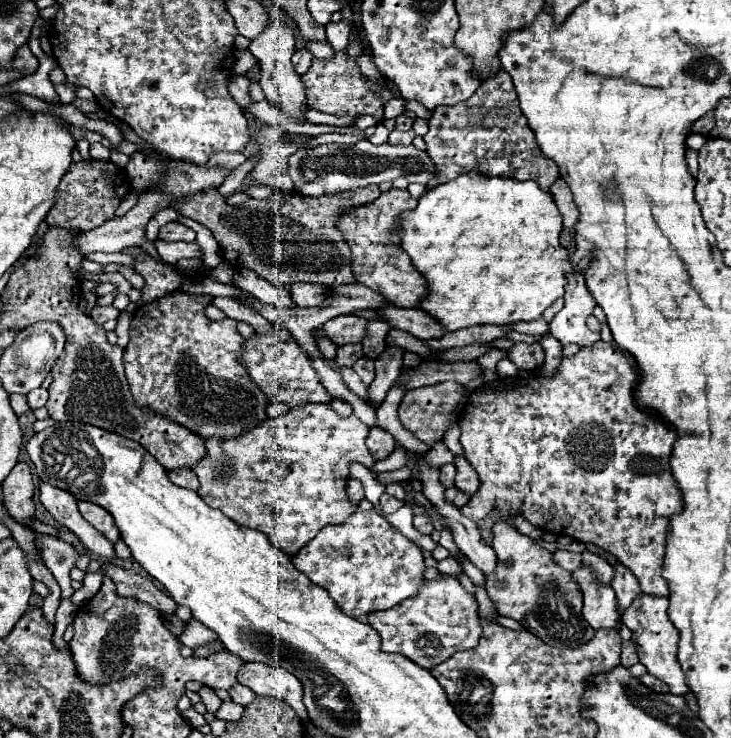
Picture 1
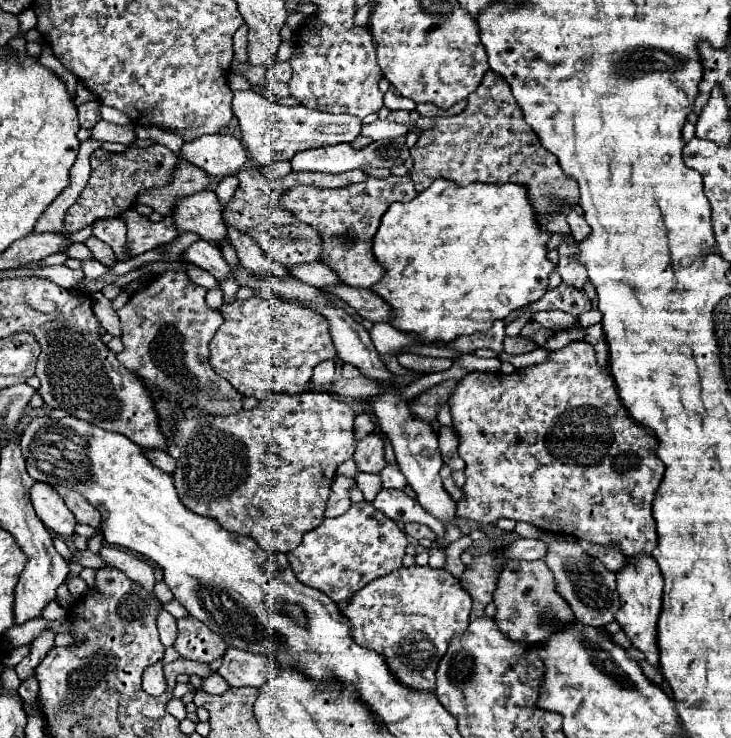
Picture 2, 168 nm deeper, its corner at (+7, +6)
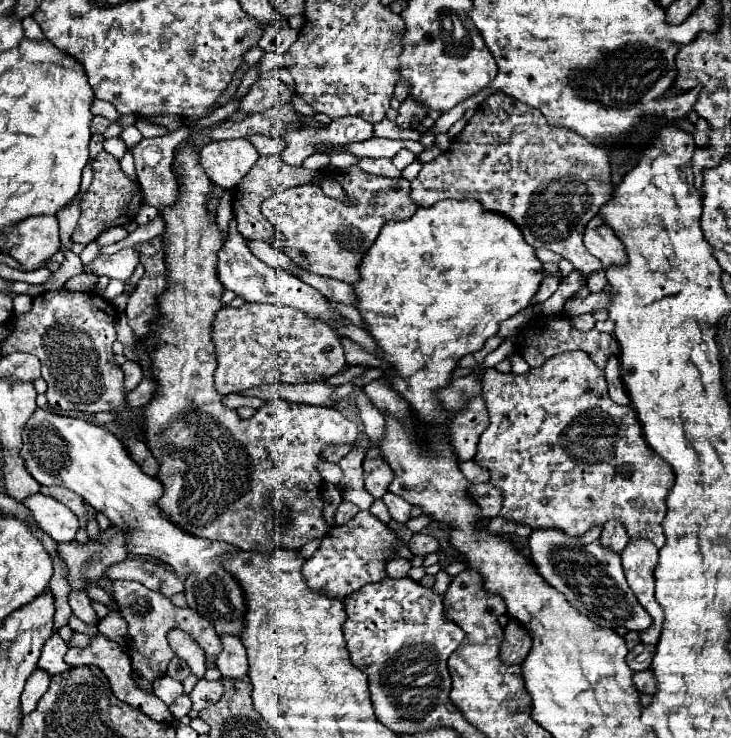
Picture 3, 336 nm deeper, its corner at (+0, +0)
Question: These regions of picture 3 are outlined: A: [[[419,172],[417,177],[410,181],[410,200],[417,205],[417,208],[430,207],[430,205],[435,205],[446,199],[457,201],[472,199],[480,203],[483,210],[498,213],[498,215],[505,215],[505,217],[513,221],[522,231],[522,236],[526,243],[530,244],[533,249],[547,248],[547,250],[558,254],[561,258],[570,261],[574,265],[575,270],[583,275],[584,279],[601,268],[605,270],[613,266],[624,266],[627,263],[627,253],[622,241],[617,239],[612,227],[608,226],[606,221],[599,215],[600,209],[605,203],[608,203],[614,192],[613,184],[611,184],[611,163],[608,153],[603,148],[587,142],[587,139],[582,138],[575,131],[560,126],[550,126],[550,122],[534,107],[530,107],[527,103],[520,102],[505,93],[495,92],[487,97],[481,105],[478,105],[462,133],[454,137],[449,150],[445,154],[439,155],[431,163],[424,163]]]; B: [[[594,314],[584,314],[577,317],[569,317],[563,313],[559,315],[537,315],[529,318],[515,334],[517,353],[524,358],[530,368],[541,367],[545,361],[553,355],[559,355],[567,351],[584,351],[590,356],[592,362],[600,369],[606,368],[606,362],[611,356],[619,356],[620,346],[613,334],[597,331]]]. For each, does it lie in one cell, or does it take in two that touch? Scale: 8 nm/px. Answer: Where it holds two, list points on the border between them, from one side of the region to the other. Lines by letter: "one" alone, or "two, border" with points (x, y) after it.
A: two, border (598, 214), (585, 225), (582, 232), (582, 240), (583, 245), (601, 263), (602, 267)
B: two, border (571, 318), (570, 323), (580, 330), (594, 328)

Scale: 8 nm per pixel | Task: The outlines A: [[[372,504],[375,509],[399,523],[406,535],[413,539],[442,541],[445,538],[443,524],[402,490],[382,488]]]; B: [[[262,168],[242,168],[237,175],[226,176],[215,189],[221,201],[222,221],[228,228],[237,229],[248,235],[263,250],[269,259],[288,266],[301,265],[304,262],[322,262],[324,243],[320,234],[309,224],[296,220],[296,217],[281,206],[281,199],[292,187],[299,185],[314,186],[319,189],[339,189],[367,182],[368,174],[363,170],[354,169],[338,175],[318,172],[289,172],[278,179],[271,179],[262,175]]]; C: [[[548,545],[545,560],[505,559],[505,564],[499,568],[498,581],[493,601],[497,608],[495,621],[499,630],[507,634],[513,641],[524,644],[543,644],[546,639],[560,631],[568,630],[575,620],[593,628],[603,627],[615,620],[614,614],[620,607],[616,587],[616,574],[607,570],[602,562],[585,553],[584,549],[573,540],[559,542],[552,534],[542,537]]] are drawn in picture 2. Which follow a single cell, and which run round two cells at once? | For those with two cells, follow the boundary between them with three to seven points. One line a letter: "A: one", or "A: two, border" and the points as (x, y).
A: two, border (401, 525), (406, 521), (421, 522), (435, 534), (436, 539)
B: two, border (237, 175), (238, 187), (223, 207)
C: two, border (544, 560), (544, 563), (552, 573), (558, 592), (567, 601), (576, 619)

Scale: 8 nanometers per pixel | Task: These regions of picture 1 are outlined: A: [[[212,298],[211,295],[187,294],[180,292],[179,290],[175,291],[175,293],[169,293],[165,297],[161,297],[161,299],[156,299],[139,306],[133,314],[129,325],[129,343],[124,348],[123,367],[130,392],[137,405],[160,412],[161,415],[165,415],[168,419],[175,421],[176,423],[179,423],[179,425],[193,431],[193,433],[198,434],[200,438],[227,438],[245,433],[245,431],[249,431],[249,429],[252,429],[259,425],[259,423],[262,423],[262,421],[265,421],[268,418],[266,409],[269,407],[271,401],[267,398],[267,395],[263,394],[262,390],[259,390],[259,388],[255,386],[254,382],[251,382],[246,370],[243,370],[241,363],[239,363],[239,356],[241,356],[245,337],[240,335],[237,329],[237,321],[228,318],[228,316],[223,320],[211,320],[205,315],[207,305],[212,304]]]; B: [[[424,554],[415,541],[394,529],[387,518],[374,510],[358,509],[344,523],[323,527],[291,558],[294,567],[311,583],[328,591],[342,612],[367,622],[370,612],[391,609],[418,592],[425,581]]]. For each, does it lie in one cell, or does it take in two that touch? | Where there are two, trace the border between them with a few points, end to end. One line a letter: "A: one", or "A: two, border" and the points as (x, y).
A: one
B: one

